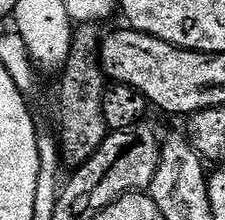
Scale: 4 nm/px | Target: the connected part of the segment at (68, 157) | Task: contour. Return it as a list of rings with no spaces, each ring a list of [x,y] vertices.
[[[84,24],[72,35],[70,56],[59,71],[60,95],[56,102],[60,105],[60,136],[58,149],[65,167],[77,168],[90,160],[102,143],[108,139],[109,128],[102,116],[102,96],[106,79],[100,69],[98,51],[100,49],[101,31],[95,25]]]

